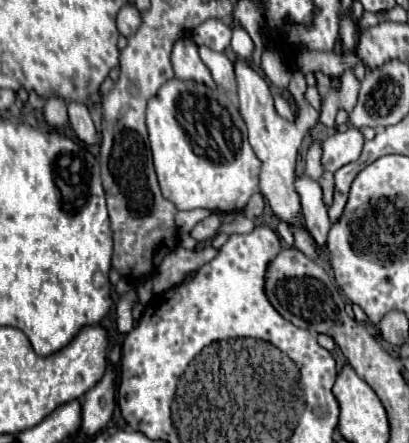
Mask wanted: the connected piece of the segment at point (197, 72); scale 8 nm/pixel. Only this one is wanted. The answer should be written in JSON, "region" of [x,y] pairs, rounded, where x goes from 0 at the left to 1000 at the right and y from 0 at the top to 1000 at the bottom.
{"region":[[[447,88],[447,93],[433,93],[423,115],[418,115],[418,142],[423,142],[423,156],[428,156],[428,174],[443,178],[443,183],[487,183],[516,201],[531,201],[511,156],[496,147],[491,129],[487,129],[487,115],[482,115],[482,102]]]}

